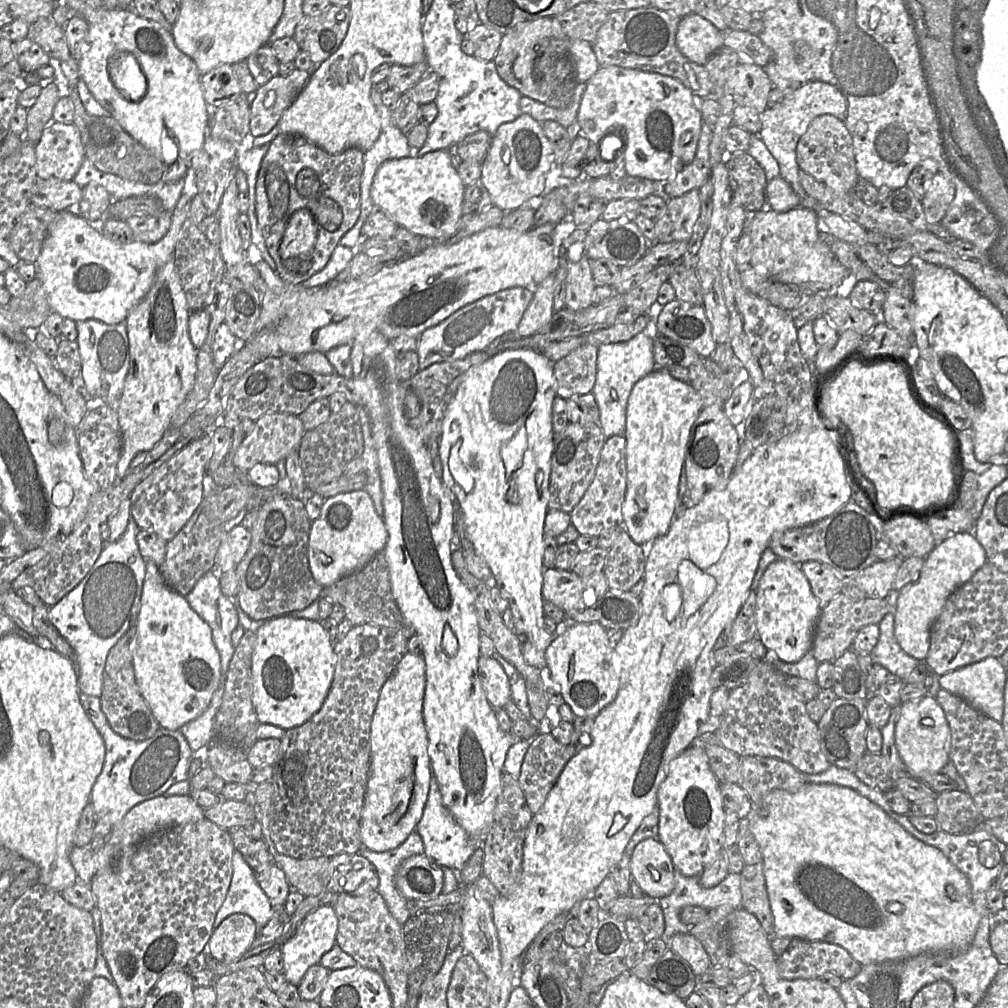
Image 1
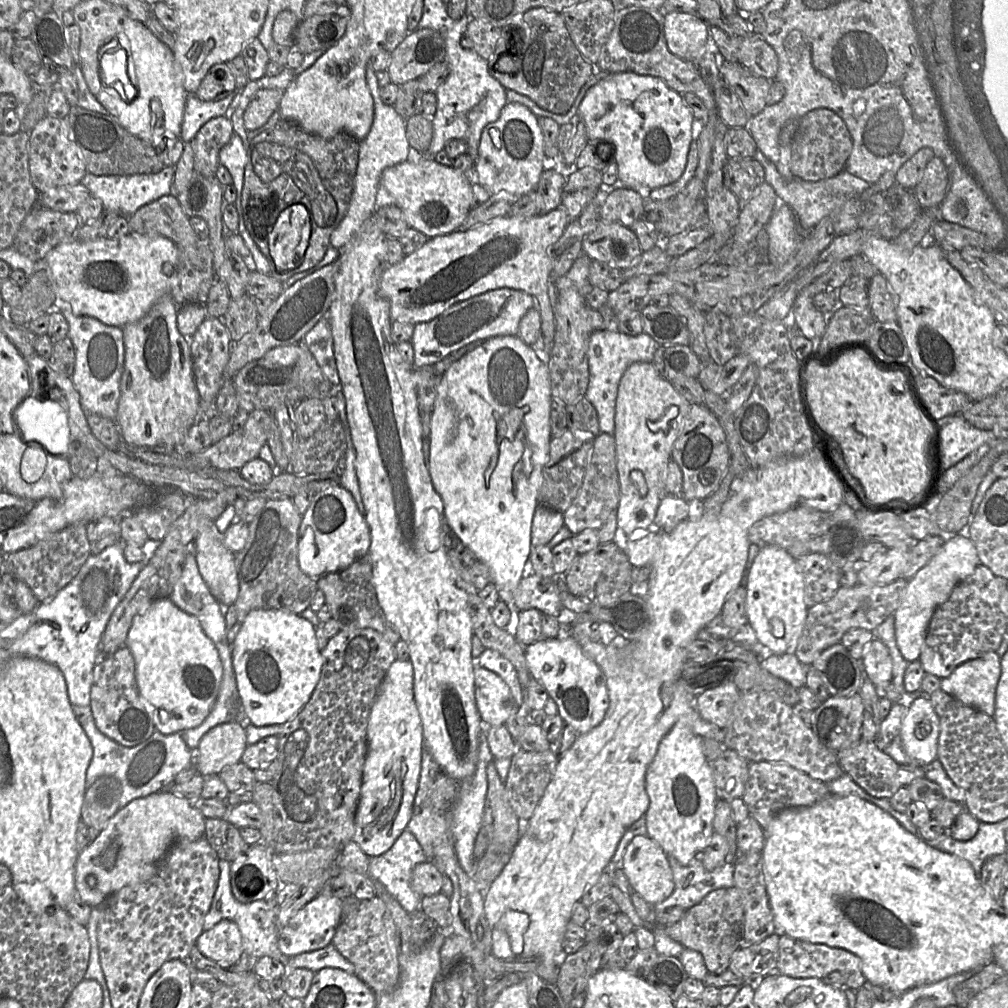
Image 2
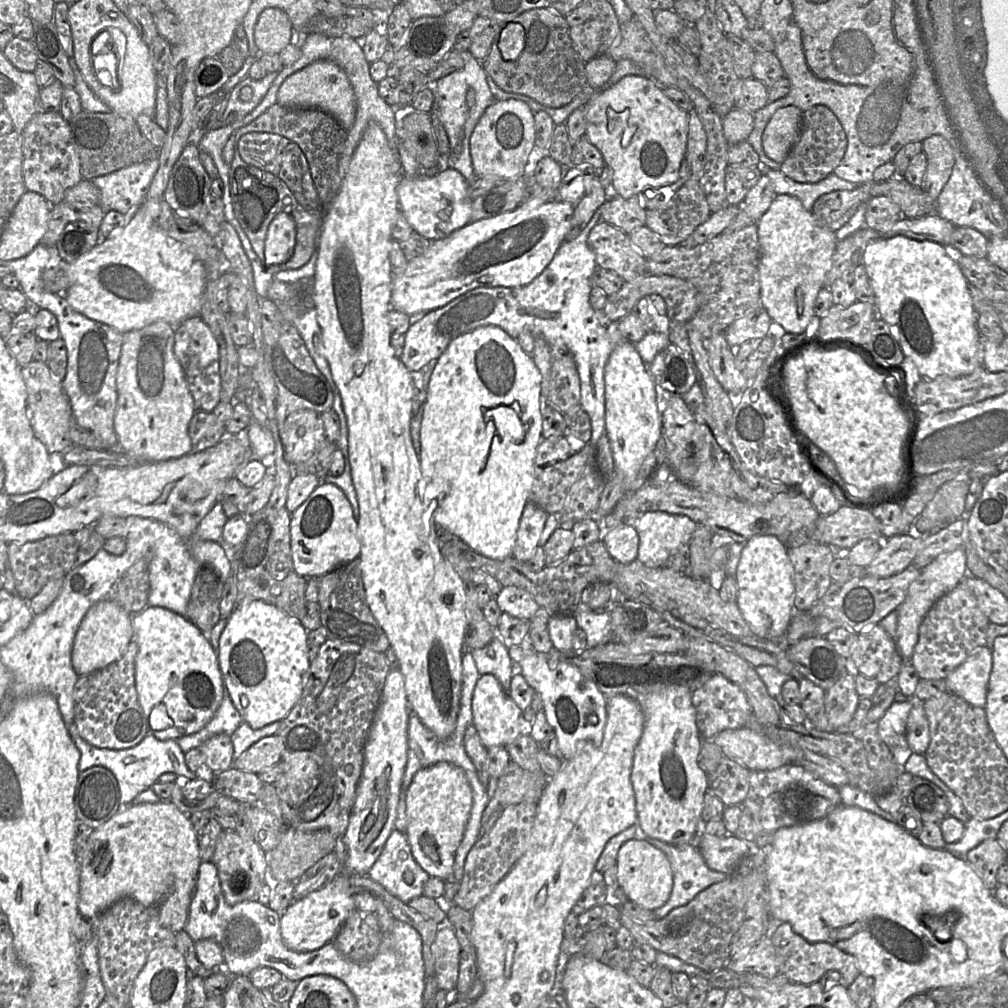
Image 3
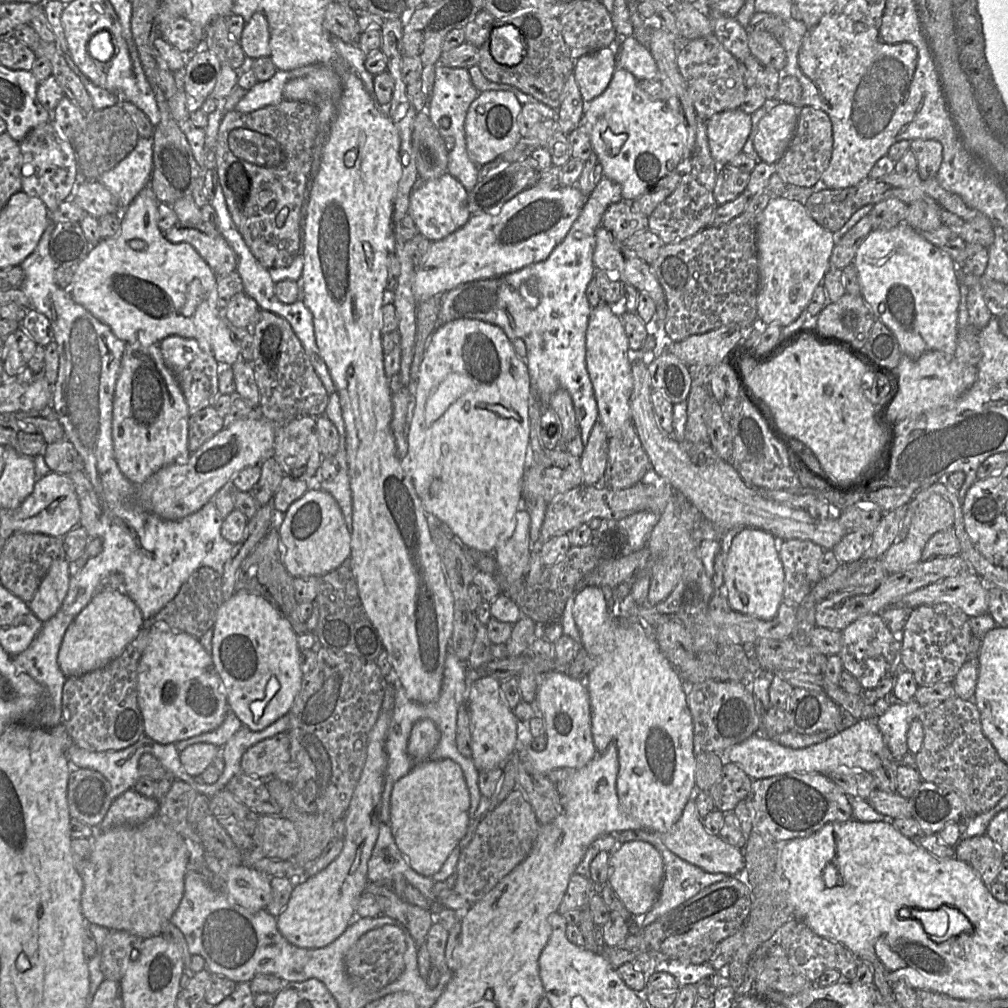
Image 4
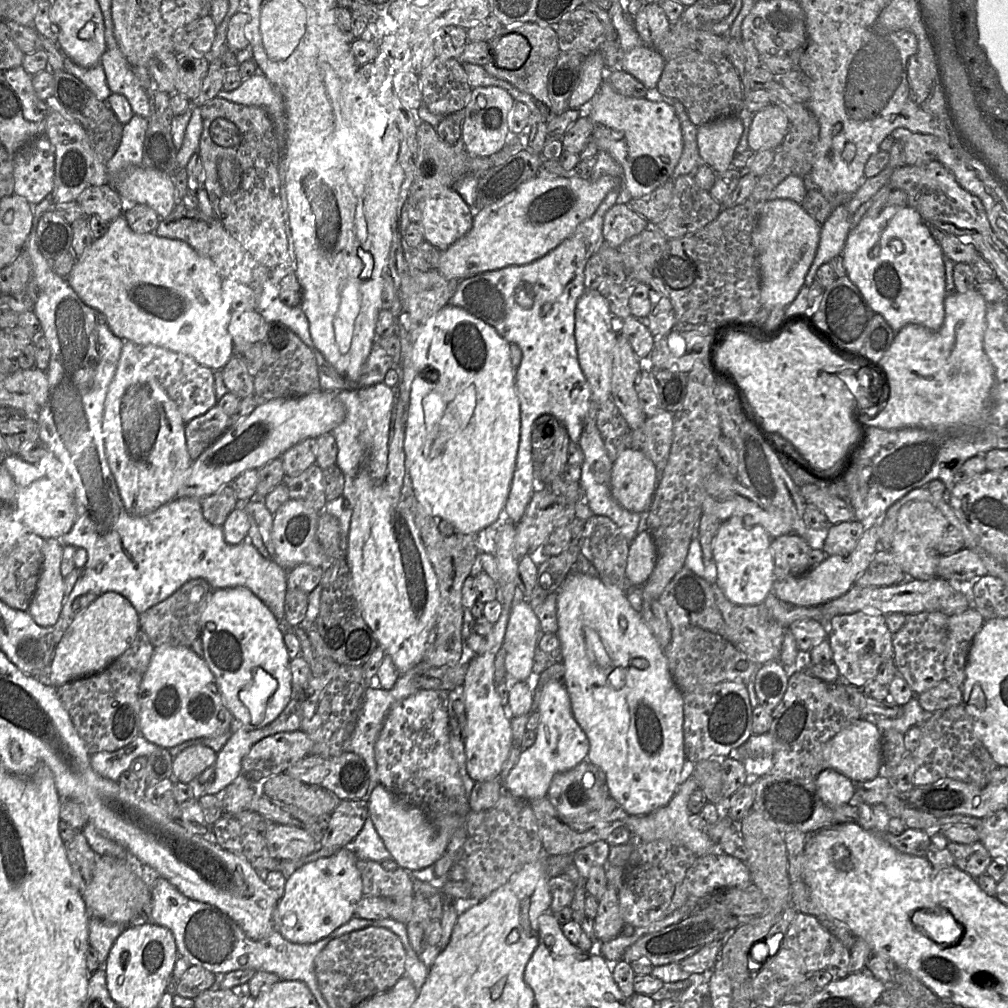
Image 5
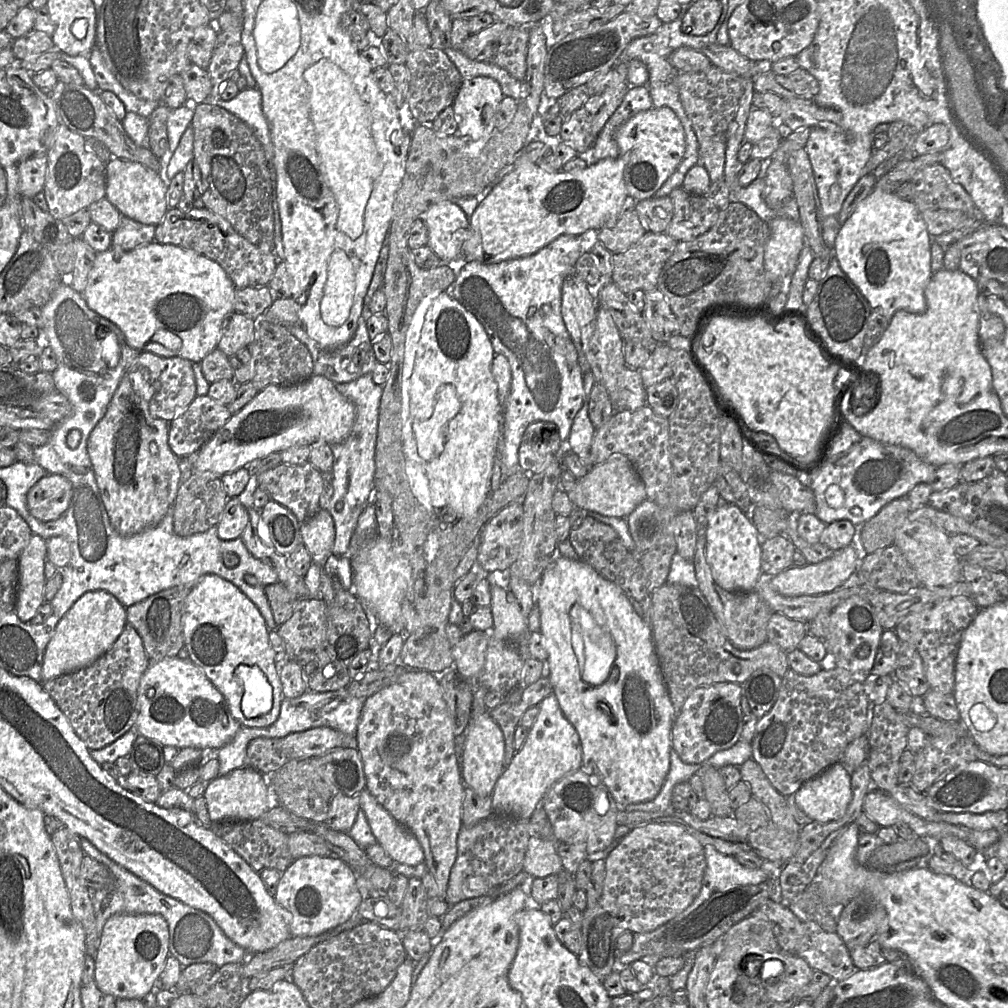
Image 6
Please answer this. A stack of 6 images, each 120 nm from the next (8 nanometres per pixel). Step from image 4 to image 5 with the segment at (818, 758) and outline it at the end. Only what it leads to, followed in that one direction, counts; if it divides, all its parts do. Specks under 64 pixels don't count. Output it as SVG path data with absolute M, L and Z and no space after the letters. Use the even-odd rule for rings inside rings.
M862 718L843 729L827 741L823 758L827 769L831 768L851 779L854 783L867 782L879 776L882 766L882 731L871 719Z

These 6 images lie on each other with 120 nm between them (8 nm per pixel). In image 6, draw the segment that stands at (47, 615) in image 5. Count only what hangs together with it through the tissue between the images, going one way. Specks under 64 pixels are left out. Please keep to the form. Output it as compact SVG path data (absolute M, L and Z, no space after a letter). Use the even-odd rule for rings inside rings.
M32 534L18 558L18 592L14 610L23 622L29 622L46 602L44 597L46 560L46 539Z

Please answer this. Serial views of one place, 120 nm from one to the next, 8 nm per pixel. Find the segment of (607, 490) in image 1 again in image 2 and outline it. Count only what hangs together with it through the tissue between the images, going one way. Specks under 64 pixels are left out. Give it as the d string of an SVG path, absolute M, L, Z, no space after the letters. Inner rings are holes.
M599 433L593 439L593 450L581 488L570 507L563 513L564 526L573 536L586 529L599 530L610 513L617 510L619 499L620 485L615 438L612 434Z

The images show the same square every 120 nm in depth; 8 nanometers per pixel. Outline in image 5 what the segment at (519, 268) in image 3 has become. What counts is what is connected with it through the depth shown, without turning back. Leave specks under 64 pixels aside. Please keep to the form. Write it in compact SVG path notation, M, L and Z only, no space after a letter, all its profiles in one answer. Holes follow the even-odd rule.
M538 175L521 184L499 202L474 210L471 229L441 251L437 270L447 278L462 280L508 266L532 263L570 237L577 226L591 217L607 194L618 185L618 179L609 175L595 181Z

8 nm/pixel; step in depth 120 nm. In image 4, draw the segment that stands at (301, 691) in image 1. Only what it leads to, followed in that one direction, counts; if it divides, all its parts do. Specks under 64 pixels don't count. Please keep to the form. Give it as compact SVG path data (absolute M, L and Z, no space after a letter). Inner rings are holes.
M236 591L218 608L212 627L211 657L221 679L229 712L233 712L252 731L261 731L287 715L301 689L303 673L300 666L298 634L285 616L261 595Z

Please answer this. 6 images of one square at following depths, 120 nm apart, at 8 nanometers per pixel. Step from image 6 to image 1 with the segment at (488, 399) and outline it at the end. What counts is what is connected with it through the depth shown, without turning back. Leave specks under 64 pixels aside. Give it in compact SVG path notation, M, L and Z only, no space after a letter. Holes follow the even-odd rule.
M529 348L506 349L487 361L473 366L464 375L452 400L446 408L442 432L439 438L439 456L442 463L442 481L455 495L464 515L464 526L468 538L473 543L476 552L488 564L497 586L510 602L509 609L514 616L514 633L517 635L525 660L540 671L546 671L545 652L554 636L544 629L543 610L543 553L544 553L544 524L549 510L549 484L551 474L551 459L554 449L554 434L552 429L552 405L557 395L557 383L553 373L551 360L542 355L539 350Z

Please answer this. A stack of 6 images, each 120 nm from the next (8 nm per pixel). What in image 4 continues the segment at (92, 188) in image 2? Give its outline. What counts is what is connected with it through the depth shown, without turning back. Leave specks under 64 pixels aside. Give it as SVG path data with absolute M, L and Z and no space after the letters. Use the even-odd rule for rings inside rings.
M139 138L134 150L110 171L102 174L98 181L105 186L115 197L118 210L124 211L140 193L150 184L153 168L153 140L152 138Z

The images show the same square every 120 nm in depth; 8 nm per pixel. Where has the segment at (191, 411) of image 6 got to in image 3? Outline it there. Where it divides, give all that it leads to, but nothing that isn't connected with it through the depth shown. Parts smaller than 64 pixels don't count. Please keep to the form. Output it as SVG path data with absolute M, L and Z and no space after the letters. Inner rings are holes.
M196 411L190 421L188 435L192 445L191 453L196 453L216 445L227 434L225 425L212 412Z

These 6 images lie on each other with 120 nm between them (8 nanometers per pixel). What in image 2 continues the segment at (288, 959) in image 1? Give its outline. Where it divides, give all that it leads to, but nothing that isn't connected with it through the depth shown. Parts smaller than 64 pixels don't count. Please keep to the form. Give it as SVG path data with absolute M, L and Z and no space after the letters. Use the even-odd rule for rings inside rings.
M318 894L279 930L278 946L287 957L322 949L331 944L340 921L342 899Z

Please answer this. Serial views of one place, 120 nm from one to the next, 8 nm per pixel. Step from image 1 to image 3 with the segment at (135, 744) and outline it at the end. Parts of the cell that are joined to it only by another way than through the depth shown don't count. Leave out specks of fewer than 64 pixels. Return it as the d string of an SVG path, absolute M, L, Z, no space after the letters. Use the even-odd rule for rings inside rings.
M74 720L68 726L68 733L80 752L78 763L79 772L93 766L103 766L115 776L120 792L121 807L131 805L133 799L142 791L150 788L161 774L166 772L175 773L182 781L198 778L190 771L185 763L185 753L175 739L159 740L152 734L147 734L137 745L126 749L108 749L95 747L83 740Z

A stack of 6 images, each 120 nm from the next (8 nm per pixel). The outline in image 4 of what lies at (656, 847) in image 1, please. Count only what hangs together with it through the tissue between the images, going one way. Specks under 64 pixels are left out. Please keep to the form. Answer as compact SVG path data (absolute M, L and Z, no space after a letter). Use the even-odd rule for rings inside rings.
M627 841L618 844L611 852L608 883L633 917L639 919L653 907L663 878L664 862L661 853L648 842Z

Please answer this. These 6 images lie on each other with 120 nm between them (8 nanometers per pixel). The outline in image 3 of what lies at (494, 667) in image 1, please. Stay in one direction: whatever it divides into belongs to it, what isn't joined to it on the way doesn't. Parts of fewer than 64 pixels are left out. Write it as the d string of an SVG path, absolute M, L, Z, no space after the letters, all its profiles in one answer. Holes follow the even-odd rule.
M479 675L472 697L473 725L486 748L507 746L520 735L519 717L522 711L495 676Z

